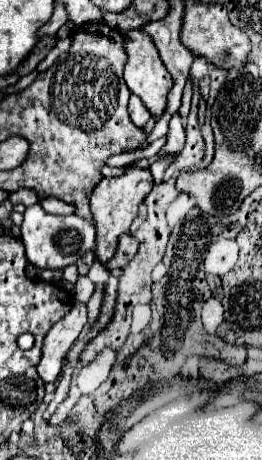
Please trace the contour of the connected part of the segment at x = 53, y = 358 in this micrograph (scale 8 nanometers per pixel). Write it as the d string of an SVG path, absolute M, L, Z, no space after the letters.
M75 303L71 311L51 327L51 331L45 337L41 363L37 365L39 377L45 383L51 383L57 379L57 375L61 373L65 353L69 351L69 347L79 337L85 325L87 325L87 305Z

